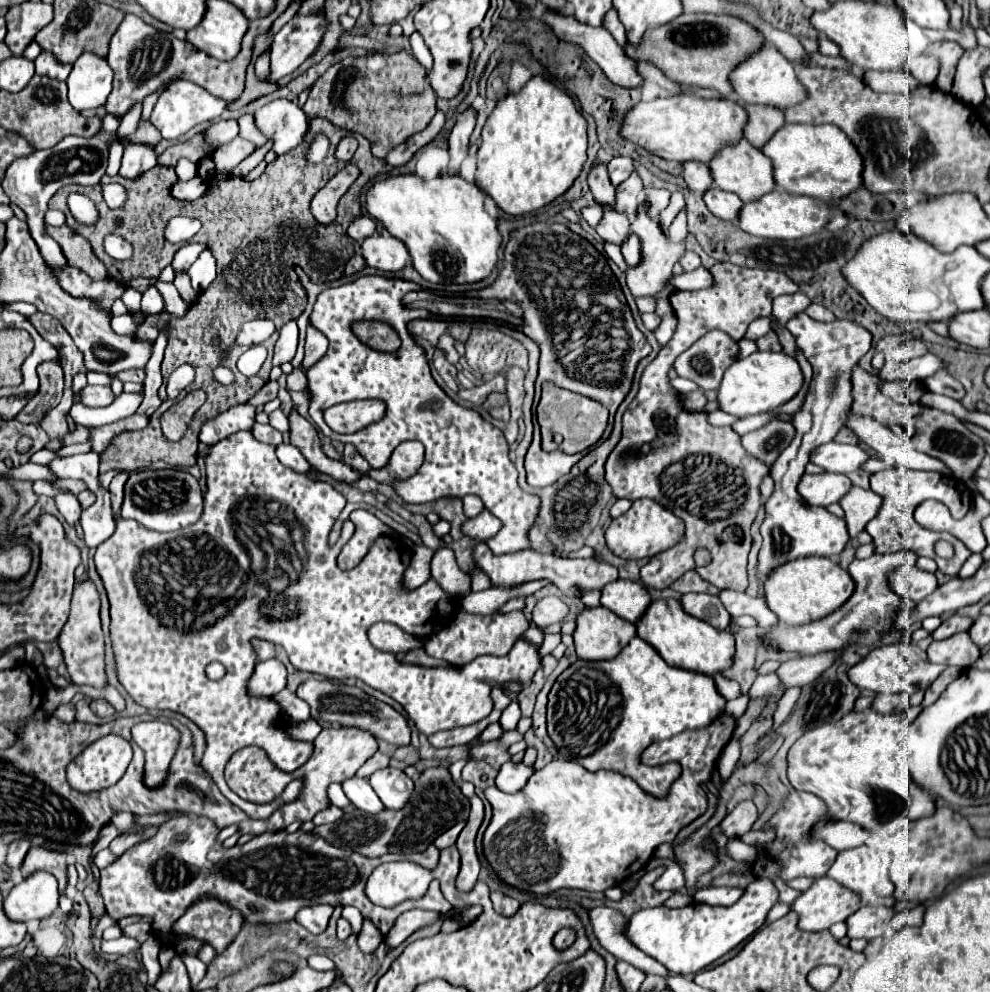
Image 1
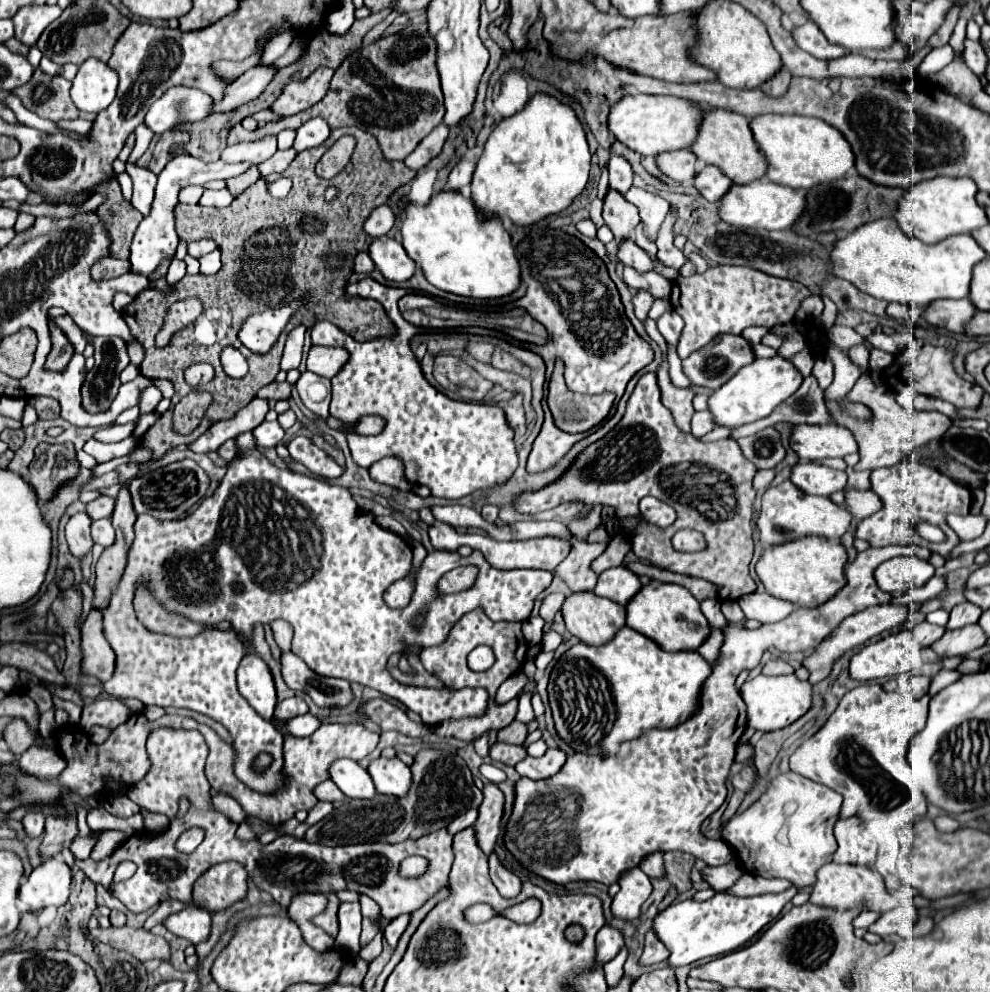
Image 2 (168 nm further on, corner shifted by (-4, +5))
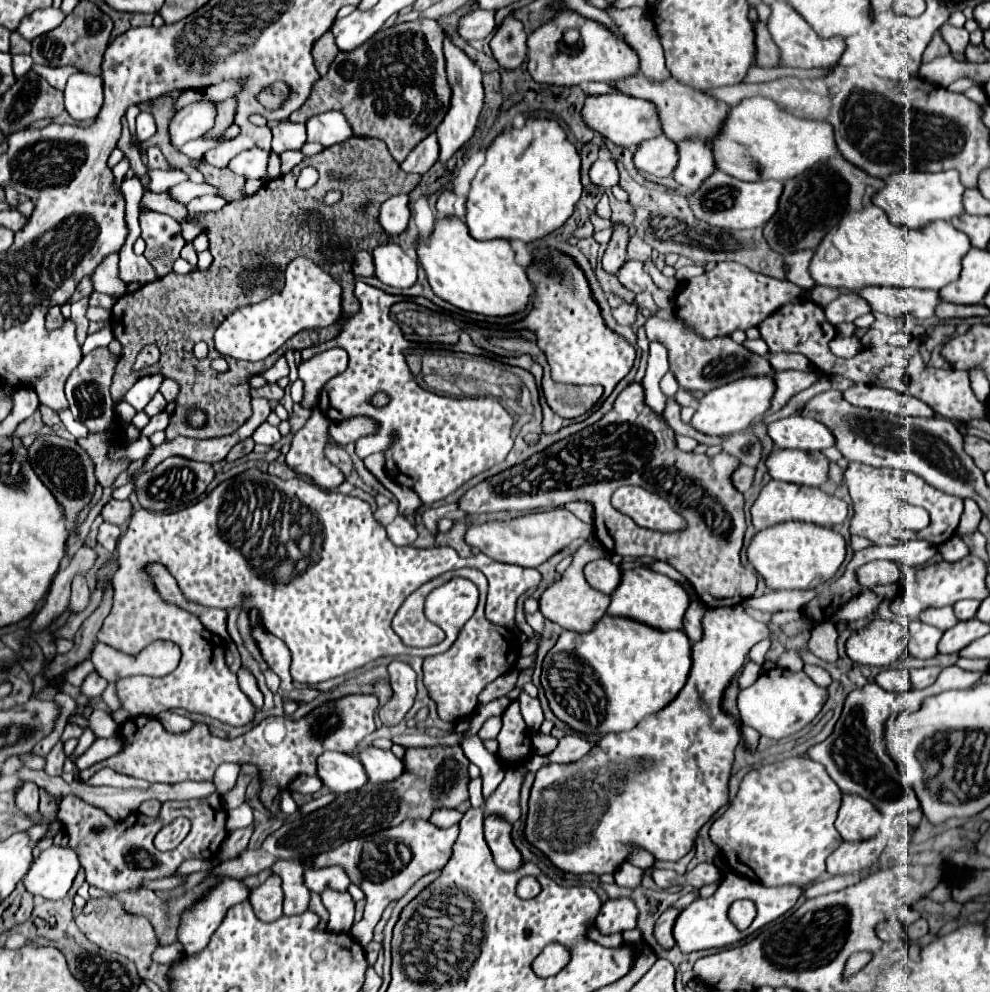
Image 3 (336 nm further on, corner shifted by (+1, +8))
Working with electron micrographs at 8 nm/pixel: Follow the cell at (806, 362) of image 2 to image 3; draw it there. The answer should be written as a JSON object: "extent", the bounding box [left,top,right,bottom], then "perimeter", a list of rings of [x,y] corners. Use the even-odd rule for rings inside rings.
{"extent":[768,370,818,412],"perimeter":[[[784,370],[774,374],[774,382],[776,382],[776,392],[774,392],[774,400],[768,412],[776,412],[780,410],[794,394],[798,394],[800,390],[806,390],[808,386],[812,386],[814,382],[818,382],[818,376],[814,372],[800,372],[800,370]]]}

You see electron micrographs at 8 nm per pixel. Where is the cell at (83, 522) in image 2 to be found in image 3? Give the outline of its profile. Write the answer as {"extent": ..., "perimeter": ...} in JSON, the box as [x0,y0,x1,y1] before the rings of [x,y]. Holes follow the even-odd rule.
{"extent":[70,574,90,610],"perimeter":[[[76,574],[74,580],[72,580],[72,596],[70,596],[70,608],[72,610],[82,610],[86,608],[88,604],[88,598],[90,598],[90,590],[88,590],[88,584],[86,584],[86,578],[82,574]]]}

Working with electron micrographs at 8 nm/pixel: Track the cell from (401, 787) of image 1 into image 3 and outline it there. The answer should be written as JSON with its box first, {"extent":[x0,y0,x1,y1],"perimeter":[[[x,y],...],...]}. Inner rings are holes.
{"extent":[358,746,404,784],"perimeter":[[[374,746],[362,748],[358,754],[362,766],[366,768],[368,780],[372,784],[384,784],[384,782],[392,782],[398,780],[398,776],[402,776],[404,772],[404,762],[398,760],[392,750],[380,750]]]}

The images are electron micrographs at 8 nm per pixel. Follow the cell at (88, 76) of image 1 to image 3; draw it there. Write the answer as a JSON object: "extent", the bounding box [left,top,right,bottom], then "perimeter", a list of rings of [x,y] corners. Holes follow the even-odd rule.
{"extent":[64,72,104,120],"perimeter":[[[76,72],[68,78],[64,104],[74,120],[92,120],[98,116],[104,102],[104,84],[100,76]]]}

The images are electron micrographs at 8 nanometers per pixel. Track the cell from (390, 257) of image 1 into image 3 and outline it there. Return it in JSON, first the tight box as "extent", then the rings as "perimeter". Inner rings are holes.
{"extent":[372,242,418,288],"perimeter":[[[386,242],[372,250],[376,278],[394,288],[410,288],[416,282],[418,262],[404,254],[404,250],[394,244]]]}

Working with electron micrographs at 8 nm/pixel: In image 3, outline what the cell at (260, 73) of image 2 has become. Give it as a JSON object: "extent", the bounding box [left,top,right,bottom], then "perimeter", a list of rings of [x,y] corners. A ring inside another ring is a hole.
{"extent":[170,100,218,148],"perimeter":[[[198,100],[184,106],[170,122],[170,140],[176,148],[188,140],[204,136],[212,128],[218,114],[218,104],[214,100]]]}

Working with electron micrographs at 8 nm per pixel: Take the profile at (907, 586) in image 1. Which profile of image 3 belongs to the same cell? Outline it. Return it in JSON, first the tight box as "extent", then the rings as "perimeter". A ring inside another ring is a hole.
{"extent":[858,560,902,588],"perimeter":[[[878,560],[878,562],[868,562],[866,566],[862,566],[858,572],[858,582],[874,588],[878,584],[894,584],[902,578],[902,570],[898,562],[890,562],[890,560]]]}

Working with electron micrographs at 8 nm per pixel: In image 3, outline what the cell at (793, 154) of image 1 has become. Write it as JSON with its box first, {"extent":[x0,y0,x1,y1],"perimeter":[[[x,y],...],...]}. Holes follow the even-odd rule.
{"extent":[712,98,838,180],"perimeter":[[[750,98],[730,110],[730,116],[724,124],[724,132],[714,138],[712,152],[716,156],[718,170],[738,178],[738,180],[780,180],[800,176],[810,170],[814,164],[828,160],[838,154],[834,144],[834,134],[830,124],[796,118],[780,110],[772,100]]]}

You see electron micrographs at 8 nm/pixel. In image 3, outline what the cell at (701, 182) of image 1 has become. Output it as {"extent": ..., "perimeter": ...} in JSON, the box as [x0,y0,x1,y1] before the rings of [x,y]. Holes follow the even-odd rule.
{"extent":[634,136,678,176],"perimeter":[[[666,136],[646,140],[634,152],[634,164],[652,176],[672,176],[678,166],[678,146]]]}

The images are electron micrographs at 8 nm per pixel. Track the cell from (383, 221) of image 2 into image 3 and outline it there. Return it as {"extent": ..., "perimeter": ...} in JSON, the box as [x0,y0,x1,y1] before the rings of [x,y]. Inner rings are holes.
{"extent":[378,196,410,234],"perimeter":[[[392,196],[380,206],[380,216],[378,222],[384,228],[386,234],[400,234],[406,230],[410,220],[410,210],[408,210],[408,196]]]}

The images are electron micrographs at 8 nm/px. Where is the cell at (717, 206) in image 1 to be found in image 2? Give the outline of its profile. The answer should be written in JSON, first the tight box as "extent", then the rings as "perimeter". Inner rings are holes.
{"extent":[693,165,733,203],"perimeter":[[[705,165],[697,171],[693,185],[701,197],[711,203],[719,203],[719,199],[727,193],[727,187],[731,187],[733,183],[731,179],[727,179],[727,175],[723,175],[723,171],[719,171],[719,167]]]}

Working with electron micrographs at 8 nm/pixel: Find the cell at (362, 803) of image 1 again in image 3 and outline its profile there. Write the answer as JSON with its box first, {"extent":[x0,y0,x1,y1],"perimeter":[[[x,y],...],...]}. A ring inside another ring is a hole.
{"extent":[318,752,368,794],"perimeter":[[[324,752],[318,756],[318,778],[336,794],[354,792],[368,782],[360,760],[342,752]]]}

